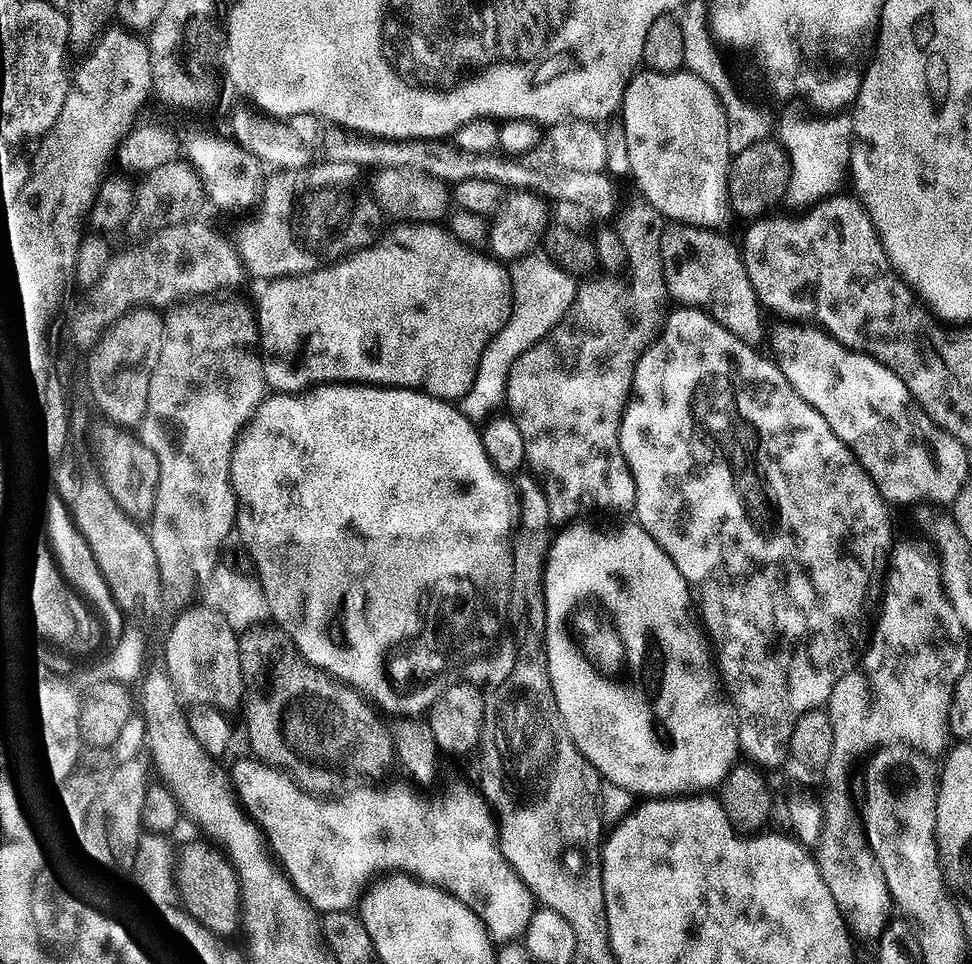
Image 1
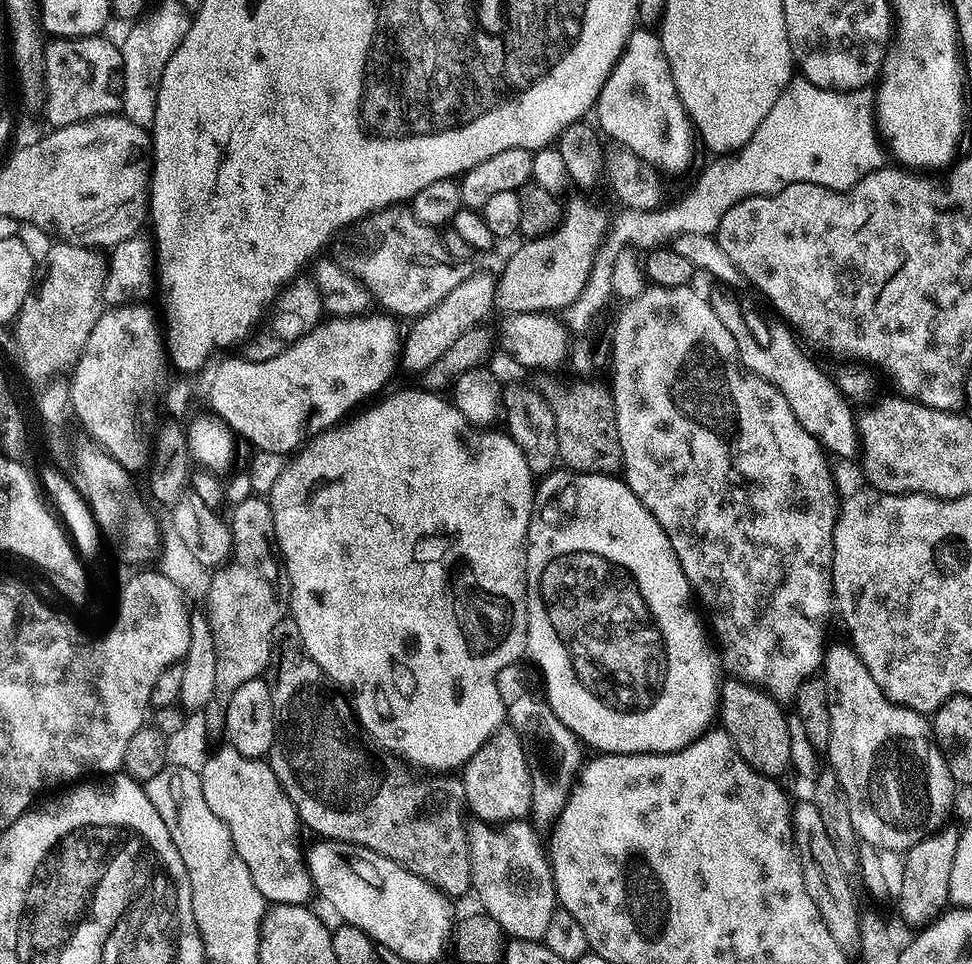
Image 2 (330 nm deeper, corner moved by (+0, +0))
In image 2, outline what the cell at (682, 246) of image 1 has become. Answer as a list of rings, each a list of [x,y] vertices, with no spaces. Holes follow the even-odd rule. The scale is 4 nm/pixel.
[[[724,304],[719,305],[718,311],[724,319],[726,330],[730,330],[730,334],[736,340],[740,351],[740,363],[749,372],[770,382],[770,386],[780,391],[782,398],[790,402],[790,410],[794,410],[794,418],[798,418],[802,430],[806,430],[806,434],[814,437],[825,453],[833,457],[836,455],[848,460],[855,452],[857,455],[862,448],[862,439],[857,413],[855,411],[852,413],[853,405],[837,387],[837,381],[832,376],[828,377],[804,357],[790,334],[791,329],[785,323],[779,322],[780,324],[773,326],[772,337],[769,338],[768,344],[763,344],[756,337],[755,330],[748,328],[743,314],[738,309]]]

